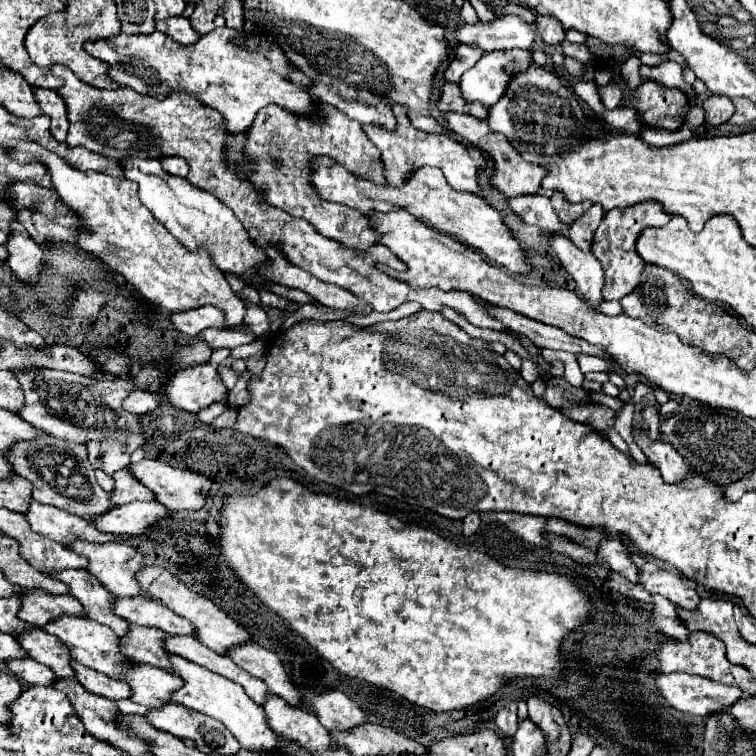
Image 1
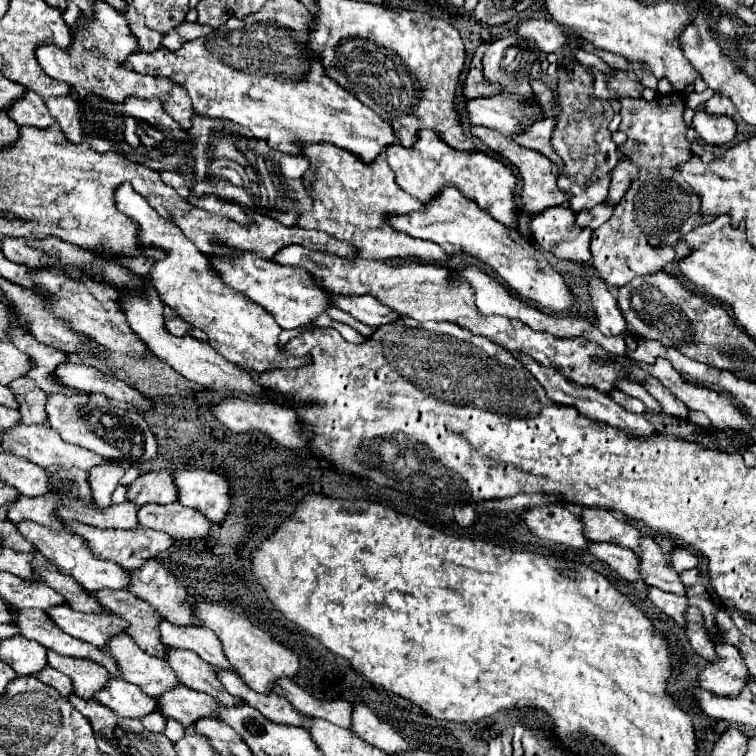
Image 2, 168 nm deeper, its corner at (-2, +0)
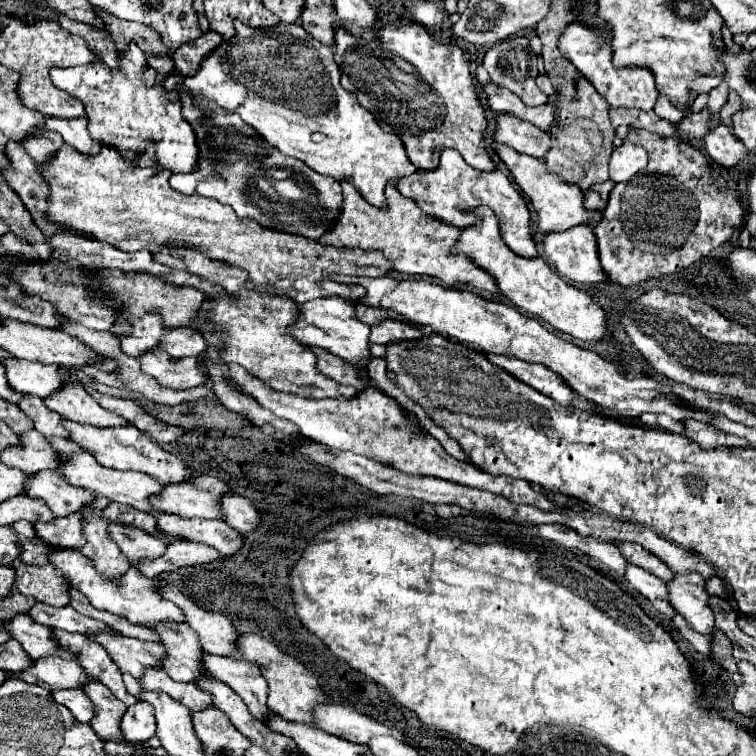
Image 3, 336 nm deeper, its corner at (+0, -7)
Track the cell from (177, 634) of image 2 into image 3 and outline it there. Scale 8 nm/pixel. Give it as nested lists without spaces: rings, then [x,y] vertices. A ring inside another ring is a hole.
[[[208,652],[200,654],[200,664],[208,676],[220,678],[222,682],[226,682],[246,702],[246,706],[256,718],[262,720],[268,714],[268,708],[266,708],[268,686],[258,666],[246,660],[240,662],[240,660],[232,660],[232,658],[224,658]]]

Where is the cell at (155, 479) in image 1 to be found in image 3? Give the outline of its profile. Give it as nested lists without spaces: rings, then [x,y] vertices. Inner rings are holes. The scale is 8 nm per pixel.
[[[226,492],[220,498],[218,506],[224,516],[224,522],[228,526],[236,528],[240,534],[246,534],[258,526],[258,512],[248,498],[244,498],[236,492]]]

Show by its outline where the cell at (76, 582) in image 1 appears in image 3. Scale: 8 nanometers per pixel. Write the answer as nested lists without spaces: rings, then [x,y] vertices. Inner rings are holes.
[[[160,622],[160,626],[148,626],[160,634],[160,644],[166,648],[166,656],[160,660],[162,670],[180,682],[192,682],[200,668],[200,644],[192,630],[186,624],[176,622]]]

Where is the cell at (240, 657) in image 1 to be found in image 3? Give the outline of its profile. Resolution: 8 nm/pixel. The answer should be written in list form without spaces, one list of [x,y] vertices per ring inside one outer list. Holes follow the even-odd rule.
[[[340,704],[316,706],[316,726],[328,734],[334,734],[338,738],[344,738],[344,740],[356,742],[356,744],[368,744],[368,740],[378,734],[392,734],[392,736],[400,738],[398,730],[378,724],[376,720],[368,718],[366,714],[360,714],[348,706],[340,706]]]

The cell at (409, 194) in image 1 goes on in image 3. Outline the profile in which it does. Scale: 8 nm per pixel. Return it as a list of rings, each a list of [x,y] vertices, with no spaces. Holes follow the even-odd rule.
[[[480,206],[480,210],[476,210],[476,218],[480,218],[480,224],[462,230],[456,246],[452,246],[454,254],[466,254],[476,266],[480,266],[486,274],[490,274],[496,280],[498,290],[512,304],[548,322],[556,330],[580,340],[598,340],[604,336],[606,314],[596,302],[592,302],[592,298],[586,292],[566,284],[542,258],[522,258],[518,254],[512,254],[512,250],[508,250],[508,246],[500,238],[498,222],[490,208]]]

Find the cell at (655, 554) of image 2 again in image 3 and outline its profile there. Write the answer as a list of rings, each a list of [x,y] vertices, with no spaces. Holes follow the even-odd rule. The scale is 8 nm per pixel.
[[[698,572],[676,574],[668,586],[668,602],[684,616],[692,630],[702,634],[712,634],[714,616],[708,608],[708,592],[704,590],[704,578]]]

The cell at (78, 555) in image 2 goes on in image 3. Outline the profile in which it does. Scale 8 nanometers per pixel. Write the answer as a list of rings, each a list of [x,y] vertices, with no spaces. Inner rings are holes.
[[[52,550],[52,554],[48,554],[48,560],[52,566],[56,566],[64,574],[64,578],[68,578],[68,582],[74,588],[86,594],[92,606],[100,610],[120,614],[134,624],[156,624],[162,620],[184,622],[182,610],[160,596],[158,580],[144,578],[136,568],[130,568],[124,574],[124,578],[120,578],[120,582],[108,582],[108,578],[100,578],[100,574],[96,574],[96,566],[92,566],[92,562],[88,562],[88,558],[84,558],[80,550]]]

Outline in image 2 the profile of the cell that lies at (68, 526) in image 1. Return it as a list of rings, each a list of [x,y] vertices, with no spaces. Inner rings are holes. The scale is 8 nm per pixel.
[[[68,521],[66,527],[70,527],[72,533],[82,535],[90,543],[90,549],[94,551],[94,555],[98,555],[102,559],[114,559],[116,563],[126,567],[126,571],[140,569],[148,559],[158,557],[162,551],[166,551],[170,545],[174,545],[174,539],[170,535],[152,531],[152,529],[142,529],[142,527],[138,527],[134,531],[110,531],[110,529],[102,531],[102,529],[96,529],[96,527],[84,525],[84,523],[74,523],[74,521]]]

